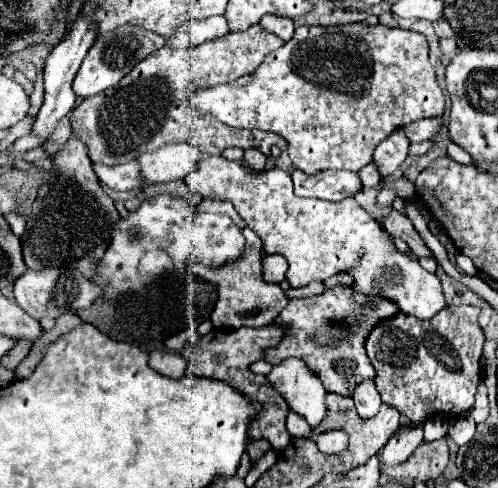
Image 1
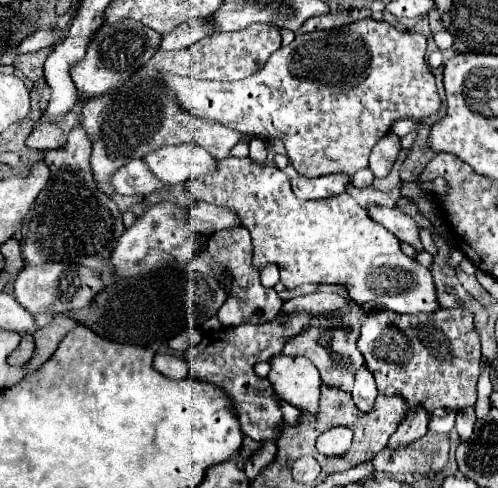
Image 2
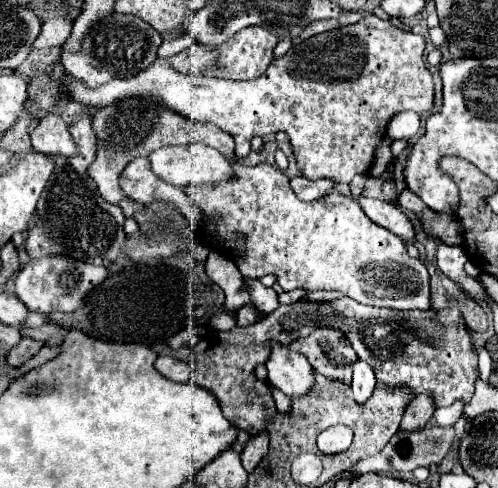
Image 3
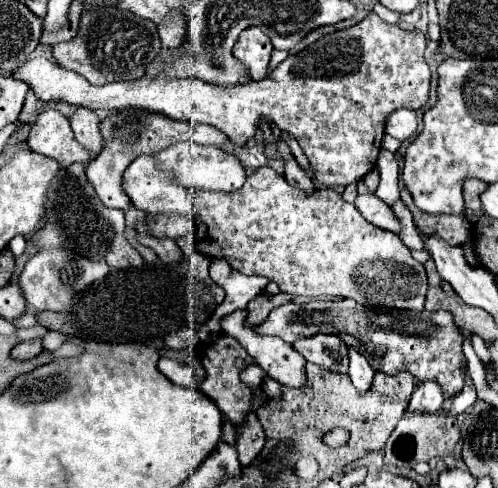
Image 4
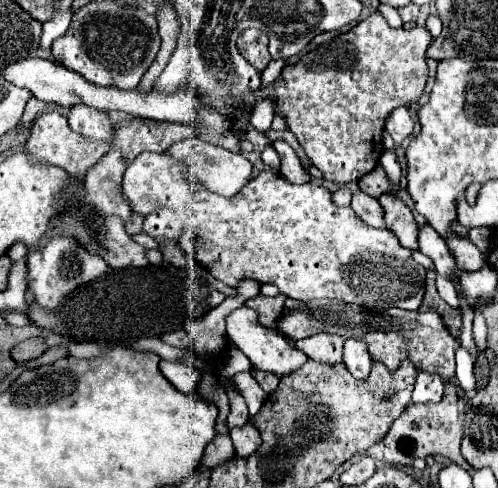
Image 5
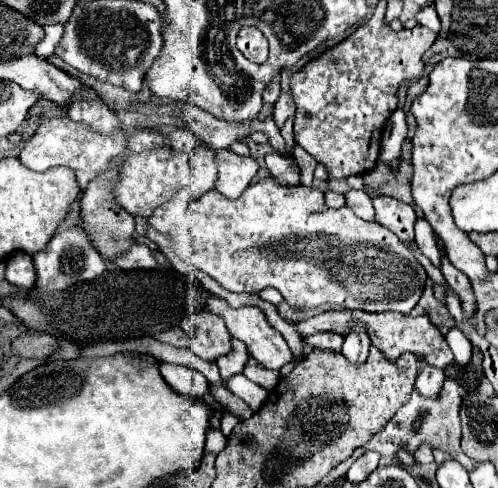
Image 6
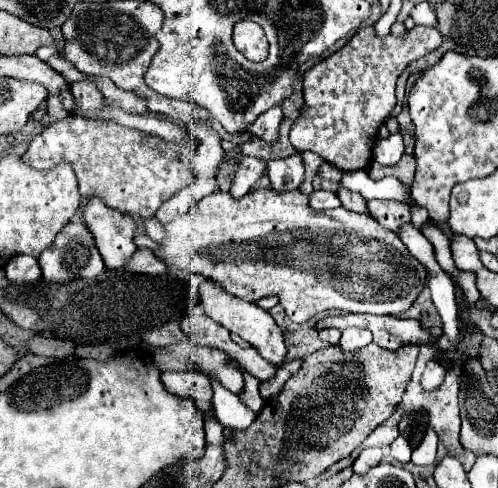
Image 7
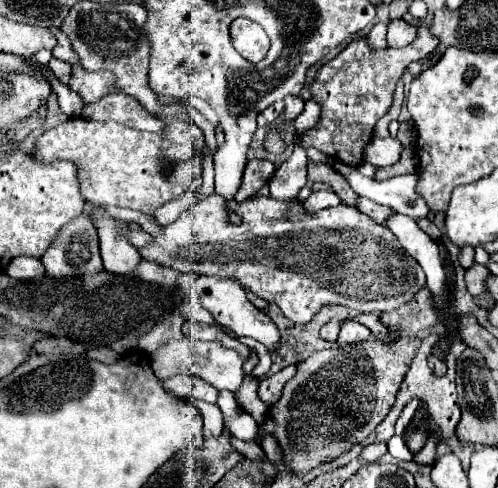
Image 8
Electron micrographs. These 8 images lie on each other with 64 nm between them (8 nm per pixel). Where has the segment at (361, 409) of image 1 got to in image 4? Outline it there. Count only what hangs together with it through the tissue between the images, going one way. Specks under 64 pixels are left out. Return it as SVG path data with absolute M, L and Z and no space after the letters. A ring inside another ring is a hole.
M348 346L348 360L350 360L348 376L352 378L352 384L356 386L356 390L364 392L372 384L374 370L368 364L368 360L364 360L364 354L360 354L354 346Z

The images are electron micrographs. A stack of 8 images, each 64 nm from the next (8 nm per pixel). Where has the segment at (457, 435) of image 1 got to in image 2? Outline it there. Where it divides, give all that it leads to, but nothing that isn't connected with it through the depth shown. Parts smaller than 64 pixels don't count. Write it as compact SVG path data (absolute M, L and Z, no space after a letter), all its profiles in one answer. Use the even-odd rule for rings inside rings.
M470 406L470 408L464 408L458 412L458 418L456 418L456 430L460 434L462 440L470 438L472 436L472 424L476 420L476 408Z

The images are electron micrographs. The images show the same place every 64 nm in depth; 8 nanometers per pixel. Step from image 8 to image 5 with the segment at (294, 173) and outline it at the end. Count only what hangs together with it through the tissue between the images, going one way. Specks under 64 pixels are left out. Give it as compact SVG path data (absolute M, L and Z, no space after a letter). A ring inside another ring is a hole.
M268 146L264 152L262 152L262 160L264 160L264 164L266 166L270 166L270 168L274 168L274 170L278 170L280 172L280 156L272 150L272 146Z

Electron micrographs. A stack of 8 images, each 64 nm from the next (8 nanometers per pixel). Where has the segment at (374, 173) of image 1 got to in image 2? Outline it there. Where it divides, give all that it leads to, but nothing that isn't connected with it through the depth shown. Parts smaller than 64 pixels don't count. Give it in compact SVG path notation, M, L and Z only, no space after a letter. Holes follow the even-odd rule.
M364 168L364 170L360 170L354 178L352 178L352 186L354 188L366 188L366 186L370 186L372 184L372 172L370 172L370 168Z

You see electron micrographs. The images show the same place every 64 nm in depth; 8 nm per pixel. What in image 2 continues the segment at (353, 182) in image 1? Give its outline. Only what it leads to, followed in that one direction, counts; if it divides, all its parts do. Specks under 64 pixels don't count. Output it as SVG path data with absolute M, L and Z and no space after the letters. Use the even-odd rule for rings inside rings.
M322 176L314 180L292 180L292 190L302 200L318 200L344 192L346 184L350 184L348 176Z

